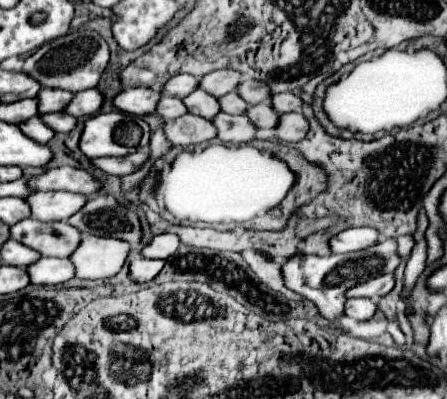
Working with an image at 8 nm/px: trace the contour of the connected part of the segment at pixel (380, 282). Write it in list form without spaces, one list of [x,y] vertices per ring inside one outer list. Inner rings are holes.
[[[382,275],[382,277],[376,277],[374,281],[366,281],[362,285],[356,285],[352,289],[348,289],[346,291],[346,297],[348,299],[354,299],[354,297],[370,297],[372,301],[378,301],[388,291],[392,291],[392,287],[394,287],[394,275]]]

